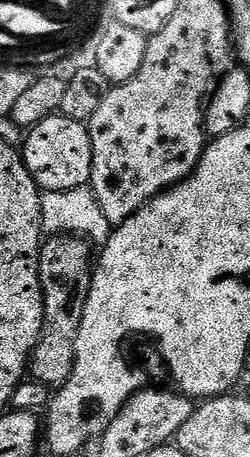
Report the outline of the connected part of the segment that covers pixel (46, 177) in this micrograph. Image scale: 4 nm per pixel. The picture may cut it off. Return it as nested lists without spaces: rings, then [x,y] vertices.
[[[61,114],[46,118],[27,129],[22,140],[24,165],[44,192],[75,193],[92,179],[92,143],[88,125]]]

